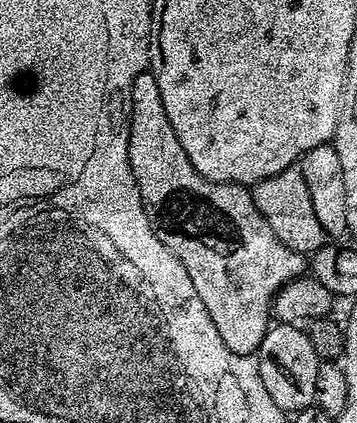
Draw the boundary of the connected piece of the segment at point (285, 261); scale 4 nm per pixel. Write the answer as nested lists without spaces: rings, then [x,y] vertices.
[[[151,70],[134,77],[128,117],[128,152],[146,217],[152,223],[152,234],[157,243],[166,245],[166,249],[182,261],[186,273],[190,273],[190,281],[194,281],[194,289],[198,289],[198,297],[202,297],[202,305],[206,305],[206,313],[210,321],[214,321],[218,337],[226,341],[226,349],[239,355],[259,351],[262,337],[270,326],[268,315],[270,319],[275,297],[289,281],[305,274],[305,256],[290,249],[290,245],[283,243],[278,233],[270,229],[270,221],[266,221],[258,205],[254,205],[254,197],[247,186],[215,183],[194,169],[190,157],[186,157],[186,149],[182,149],[182,141],[178,141],[170,125],[170,117],[166,117],[162,93],[158,93],[158,81]]]

